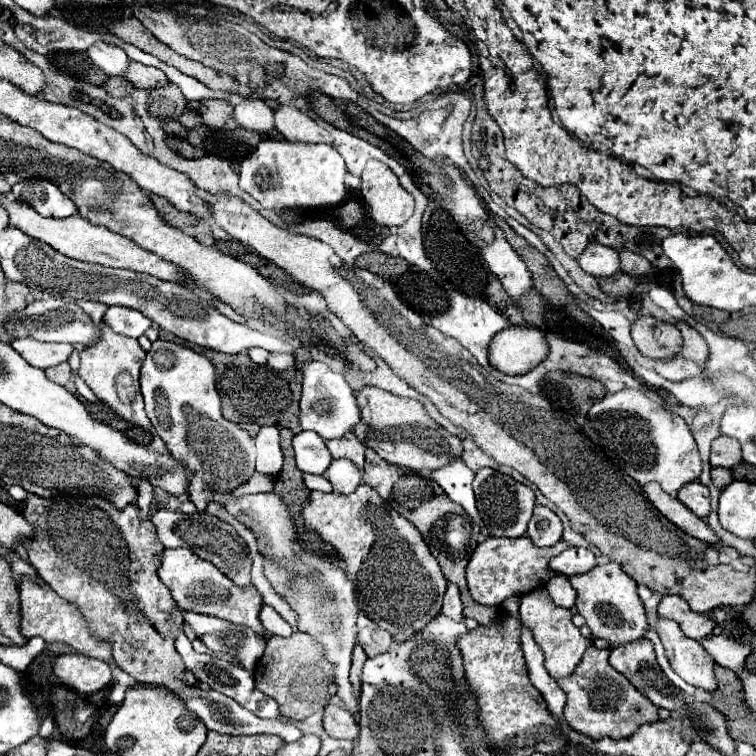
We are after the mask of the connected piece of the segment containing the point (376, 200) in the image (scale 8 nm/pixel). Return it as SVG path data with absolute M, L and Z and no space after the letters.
M379 160L367 162L361 176L361 196L369 218L381 226L401 226L413 214L413 196Z

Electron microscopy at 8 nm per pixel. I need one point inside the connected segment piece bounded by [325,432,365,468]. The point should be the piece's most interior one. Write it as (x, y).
(349, 447)

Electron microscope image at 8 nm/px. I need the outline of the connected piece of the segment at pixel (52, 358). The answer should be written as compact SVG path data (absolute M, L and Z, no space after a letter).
M31 337L15 339L11 345L29 364L35 364L43 370L61 364L73 352L73 346L69 344L45 344Z

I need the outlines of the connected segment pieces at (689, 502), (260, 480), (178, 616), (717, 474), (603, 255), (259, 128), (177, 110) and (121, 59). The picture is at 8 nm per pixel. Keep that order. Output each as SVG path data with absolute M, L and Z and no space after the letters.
M699 480L695 482L689 482L685 484L679 492L677 492L677 500L683 502L695 516L699 518L705 518L709 512L711 512L711 506L709 506L709 490L707 486L703 486Z
M255 474L249 482L245 482L245 486L237 488L233 492L233 496L245 496L245 494L253 494L253 492L269 492L273 490L273 482L265 476L265 474Z
M179 608L175 610L175 620L177 620L177 630L179 630L177 650L179 650L179 654L181 654L183 662L185 662L185 666L195 674L195 678L197 678L199 682L203 682L203 684L211 686L213 690L223 692L225 696L233 698L235 702L239 702L243 708L251 710L251 712L253 712L255 716L259 716L259 718L275 718L275 720L279 718L277 702L275 702L273 698L269 698L267 694L263 694L263 692L259 692L259 690L255 688L255 684L253 684L253 672L249 672L249 670L245 670L245 668L239 668L239 666L231 666L231 664L227 664L227 662L223 662L223 660L219 660L219 658L211 658L209 654L197 654L197 652L193 650L191 642L187 640L187 636L183 634L183 630L181 630L183 612L181 612Z
M713 468L711 470L711 480L713 480L713 486L717 490L723 490L733 482L733 476L731 476L731 470L727 470L727 468Z
M589 244L579 258L579 266L593 278L607 278L619 272L619 254L613 248L601 244Z
M245 98L241 104L235 106L233 118L239 122L239 126L255 130L259 134L271 134L275 130L273 110L263 100L253 102L251 98Z
M167 84L163 88L149 92L149 114L167 122L177 120L187 106L183 92L175 84Z
M103 42L93 44L87 50L87 54L107 76L123 76L123 72L127 70L127 64L131 64L127 54L119 46L107 46Z

